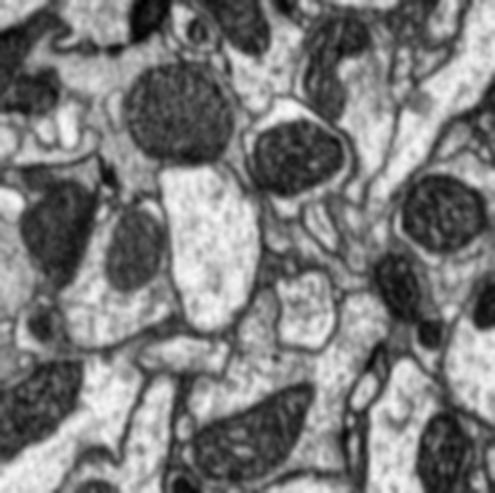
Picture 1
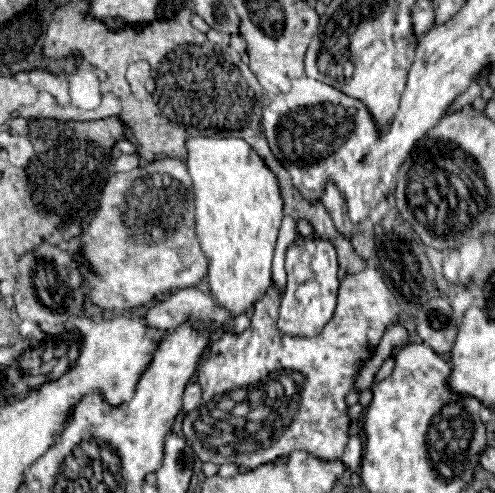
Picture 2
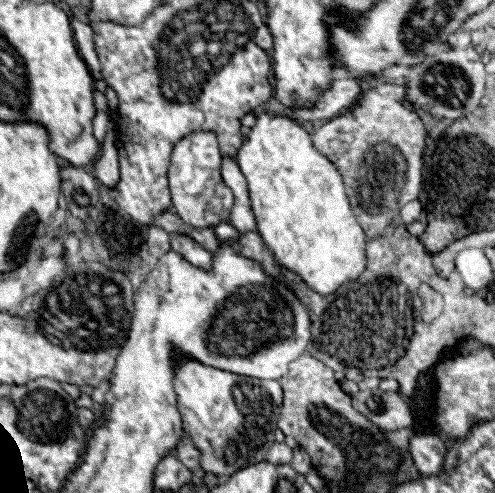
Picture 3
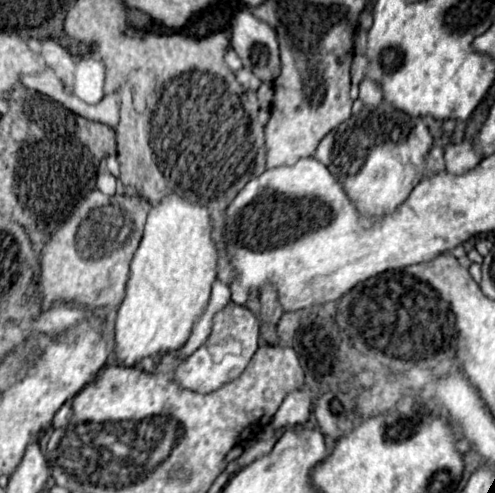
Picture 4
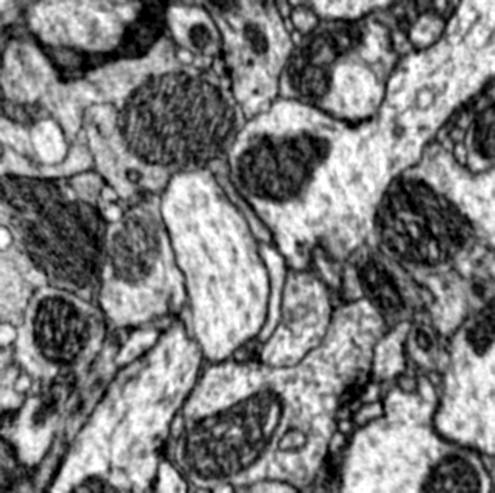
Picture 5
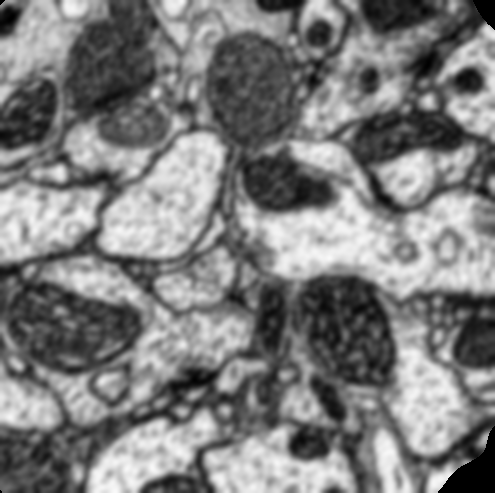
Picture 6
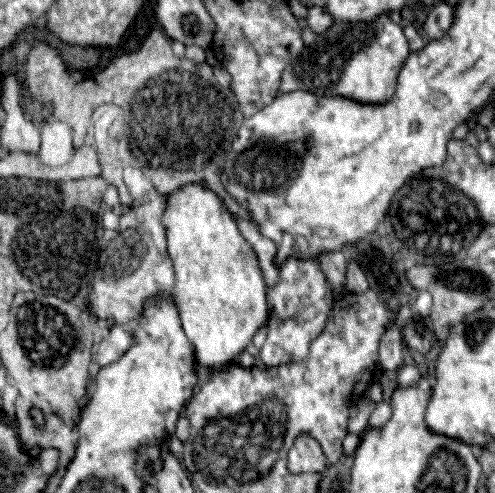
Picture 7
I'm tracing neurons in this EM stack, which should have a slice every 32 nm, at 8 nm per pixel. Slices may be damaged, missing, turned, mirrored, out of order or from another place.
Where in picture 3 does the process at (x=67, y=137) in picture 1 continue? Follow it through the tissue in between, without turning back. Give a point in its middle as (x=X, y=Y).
(x=473, y=266)

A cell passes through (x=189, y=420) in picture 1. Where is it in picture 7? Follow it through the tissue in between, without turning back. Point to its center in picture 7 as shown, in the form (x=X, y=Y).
(x=183, y=429)

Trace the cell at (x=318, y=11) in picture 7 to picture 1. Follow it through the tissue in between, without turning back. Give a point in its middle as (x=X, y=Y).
(x=309, y=5)

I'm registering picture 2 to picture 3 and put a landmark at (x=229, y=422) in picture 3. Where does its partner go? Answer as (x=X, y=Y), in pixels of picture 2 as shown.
(x=368, y=38)

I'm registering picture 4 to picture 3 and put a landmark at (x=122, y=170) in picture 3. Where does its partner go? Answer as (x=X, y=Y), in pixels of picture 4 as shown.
(x=279, y=401)

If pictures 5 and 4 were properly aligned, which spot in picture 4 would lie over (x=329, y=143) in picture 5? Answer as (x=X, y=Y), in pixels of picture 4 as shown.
(x=334, y=215)

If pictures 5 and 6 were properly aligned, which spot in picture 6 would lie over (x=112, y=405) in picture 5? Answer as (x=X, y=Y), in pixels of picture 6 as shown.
(x=0, y=204)

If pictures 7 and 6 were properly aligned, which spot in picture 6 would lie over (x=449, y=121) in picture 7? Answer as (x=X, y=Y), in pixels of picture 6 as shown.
(x=436, y=280)

